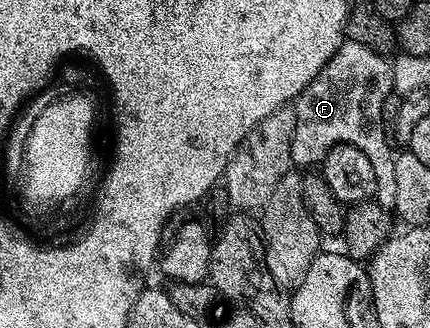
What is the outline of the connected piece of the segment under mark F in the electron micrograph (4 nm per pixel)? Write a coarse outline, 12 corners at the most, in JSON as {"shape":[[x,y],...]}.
{"shape":[[355,41],[295,99],[291,163],[321,165],[342,142],[396,202],[396,154],[383,130],[393,63]]}

